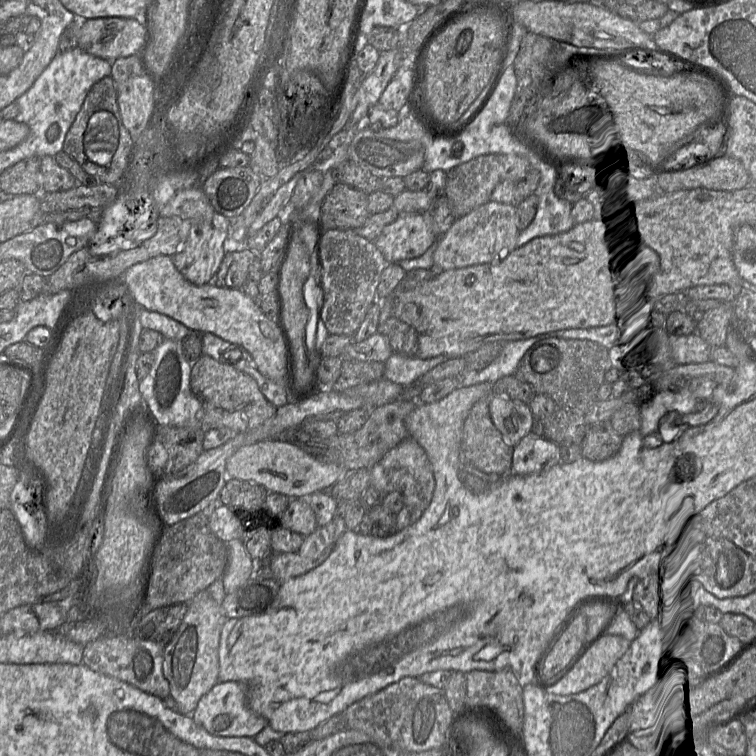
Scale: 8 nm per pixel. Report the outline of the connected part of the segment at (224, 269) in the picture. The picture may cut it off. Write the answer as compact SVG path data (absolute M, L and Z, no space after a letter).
M247 248L229 249L212 281L217 287L241 289L248 279L248 268L251 262L259 256Z

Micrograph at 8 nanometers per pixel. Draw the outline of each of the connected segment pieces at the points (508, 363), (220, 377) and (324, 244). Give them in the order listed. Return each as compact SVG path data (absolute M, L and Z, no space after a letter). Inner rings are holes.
M546 334L506 341L502 352L486 368L480 371L467 371L461 376L460 385L474 386L480 382L496 383L504 376L514 375L525 353Z
M206 355L191 363L190 387L203 407L201 429L204 432L221 427L245 432L275 415L276 408L265 399L249 375Z
M329 229L315 240L317 251L318 315L328 334L353 336L369 307L377 300L377 286L388 262L374 241L358 235L354 229Z

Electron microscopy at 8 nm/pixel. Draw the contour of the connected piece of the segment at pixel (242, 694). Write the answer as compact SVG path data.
M218 682L201 697L192 713L192 719L210 734L224 737L256 736L268 725L267 720L254 713L247 705L247 686L241 682Z

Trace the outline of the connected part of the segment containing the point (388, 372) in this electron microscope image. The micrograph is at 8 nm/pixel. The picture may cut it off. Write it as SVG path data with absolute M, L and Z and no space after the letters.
M393 353L383 363L385 366L383 379L400 385L412 384L448 358L445 356L435 356L422 359L418 356L407 357L402 354Z

